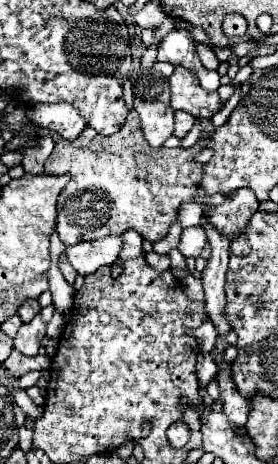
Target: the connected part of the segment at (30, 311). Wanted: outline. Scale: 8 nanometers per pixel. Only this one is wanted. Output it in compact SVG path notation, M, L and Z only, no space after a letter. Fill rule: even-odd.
M29 299L29 301L25 301L23 305L21 305L21 309L19 309L19 315L21 315L21 319L23 319L23 323L29 323L37 313L39 313L39 301L37 299Z

